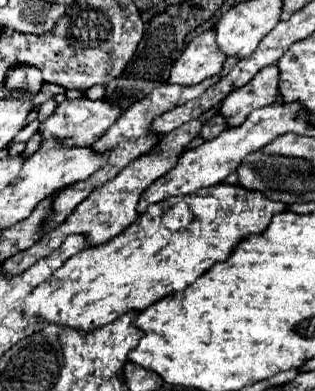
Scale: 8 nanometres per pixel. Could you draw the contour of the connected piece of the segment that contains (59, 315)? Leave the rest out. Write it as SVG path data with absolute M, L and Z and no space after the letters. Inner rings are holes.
M216 184L210 188L202 188L196 194L190 196L170 197L162 202L154 203L146 208L144 214L138 214L138 218L116 238L110 238L104 244L88 246L80 254L68 258L50 280L34 288L34 292L24 302L24 312L32 316L44 318L44 322L54 322L62 326L72 326L80 330L94 330L98 326L110 324L116 318L120 318L124 312L130 310L144 310L156 300L188 288L198 276L202 276L212 264L224 262L234 248L242 242L242 238L248 238L252 234L260 234L268 228L274 214L288 210L288 204L284 202L272 202L270 198L264 198L258 190L244 190L236 184ZM186 200L190 210L194 212L194 220L182 228L182 230L168 230L162 226L164 212L174 206L176 202Z

